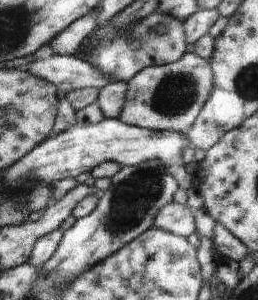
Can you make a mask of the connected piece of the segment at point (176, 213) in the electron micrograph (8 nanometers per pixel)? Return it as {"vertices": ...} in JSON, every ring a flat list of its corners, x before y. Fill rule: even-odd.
{"vertices":[[172,201,158,211,154,226,188,238,196,232,193,211,194,209,187,204,180,205,180,203]]}

